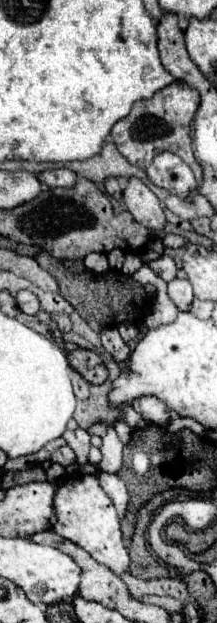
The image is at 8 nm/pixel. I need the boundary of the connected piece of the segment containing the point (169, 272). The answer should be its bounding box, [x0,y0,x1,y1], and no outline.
[148,256,176,282]

